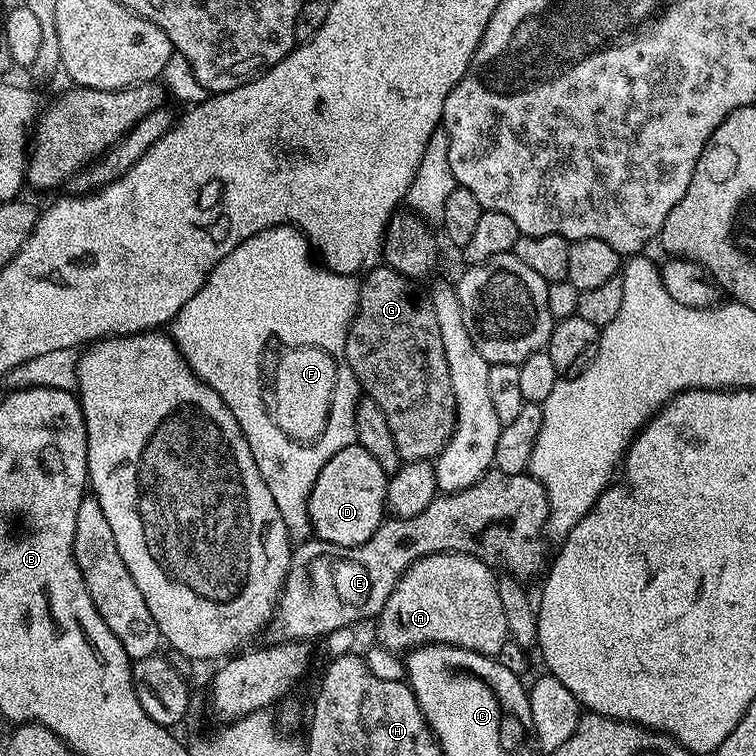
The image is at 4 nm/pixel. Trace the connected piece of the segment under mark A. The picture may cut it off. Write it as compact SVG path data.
M439 552L414 561L380 611L375 643L397 654L427 644L446 644L499 657L510 637L506 610L502 610L502 598L498 598L500 580L492 572L493 565L465 552Z

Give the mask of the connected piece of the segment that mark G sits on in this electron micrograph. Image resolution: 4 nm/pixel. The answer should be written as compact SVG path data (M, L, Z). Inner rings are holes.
M379 266L369 274L360 284L360 309L348 328L346 346L342 349L343 363L348 365L360 383L360 391L367 399L372 400L386 414L386 426L390 426L390 434L394 434L394 443L398 446L398 454L401 461L430 460L435 461L446 442L456 429L456 399L454 398L454 386L450 386L450 366L446 366L446 350L442 347L442 330L438 330L438 314L434 314L434 306L427 295L420 293L420 288L411 276L404 276L398 270L387 266Z

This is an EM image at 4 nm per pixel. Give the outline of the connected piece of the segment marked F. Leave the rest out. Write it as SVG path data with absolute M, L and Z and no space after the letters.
M298 347L298 348L288 348L284 350L284 354L280 354L279 358L277 359L277 363L274 369L273 375L274 380L274 410L272 409L272 417L275 422L275 424L278 426L280 430L284 434L286 434L289 438L292 440L296 440L300 443L311 443L314 442L317 437L320 436L322 430L325 429L325 424L328 421L329 418L329 410L330 406L332 405L333 400L333 392L334 388L337 384L337 366L338 362L335 358L335 355L333 353L325 351L324 348L318 348L318 347Z

